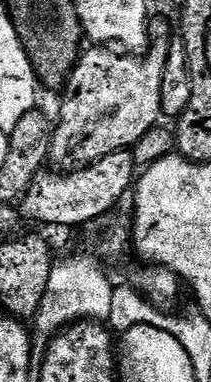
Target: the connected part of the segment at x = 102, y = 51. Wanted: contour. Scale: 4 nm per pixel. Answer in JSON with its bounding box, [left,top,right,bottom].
[49,23,169,170]

